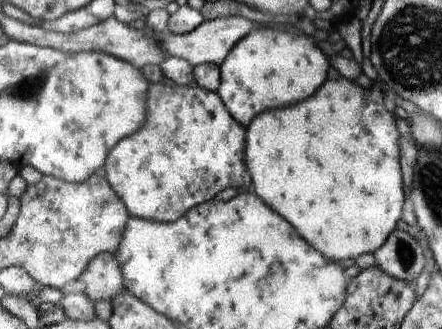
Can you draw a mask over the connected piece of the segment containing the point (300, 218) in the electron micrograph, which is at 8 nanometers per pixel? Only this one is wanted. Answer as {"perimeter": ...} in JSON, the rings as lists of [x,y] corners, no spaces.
{"perimeter":[[[344,77],[326,81],[302,103],[259,113],[245,130],[246,167],[255,194],[325,258],[360,259],[380,249],[397,228],[405,200],[399,160],[401,135],[382,103],[380,91],[364,89]]]}

